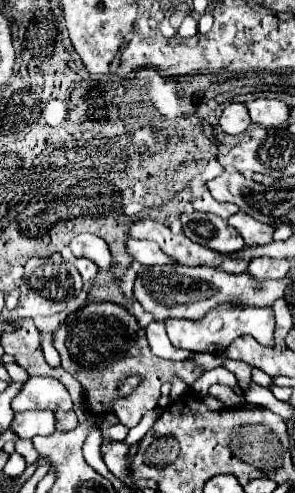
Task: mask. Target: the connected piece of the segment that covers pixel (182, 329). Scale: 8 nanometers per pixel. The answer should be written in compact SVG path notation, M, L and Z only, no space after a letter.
M226 302L222 306L212 308L200 322L188 322L180 318L168 318L166 320L166 332L170 342L176 348L184 348L190 352L224 352L238 336L250 334L254 336L262 346L274 346L274 310L270 306L238 306L232 302Z

